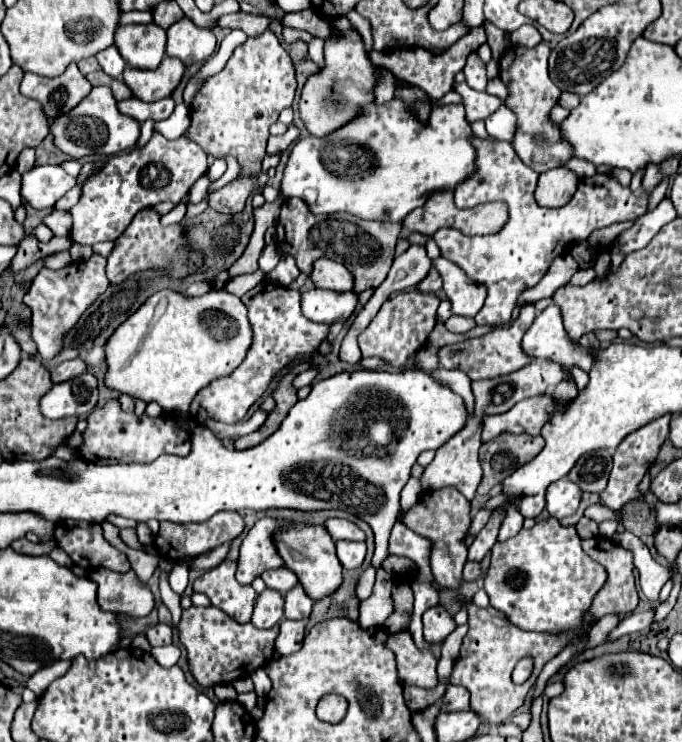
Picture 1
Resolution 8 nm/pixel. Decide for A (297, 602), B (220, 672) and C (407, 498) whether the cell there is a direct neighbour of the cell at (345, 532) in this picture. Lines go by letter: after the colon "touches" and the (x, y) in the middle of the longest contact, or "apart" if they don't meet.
A: apart
B: apart
C: apart

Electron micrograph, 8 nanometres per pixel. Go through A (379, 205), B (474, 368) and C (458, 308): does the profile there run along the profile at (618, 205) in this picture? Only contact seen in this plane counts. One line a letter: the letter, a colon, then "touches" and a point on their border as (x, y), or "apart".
A: touches (475, 163)
B: touches (504, 324)
C: touches (469, 278)

